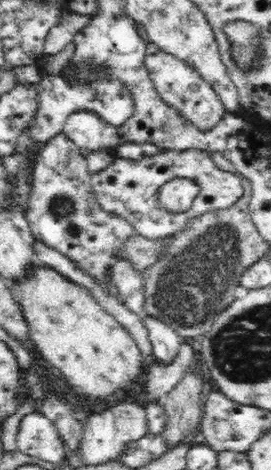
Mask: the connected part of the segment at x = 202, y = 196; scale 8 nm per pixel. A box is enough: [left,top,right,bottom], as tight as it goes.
[91,150,242,239]

